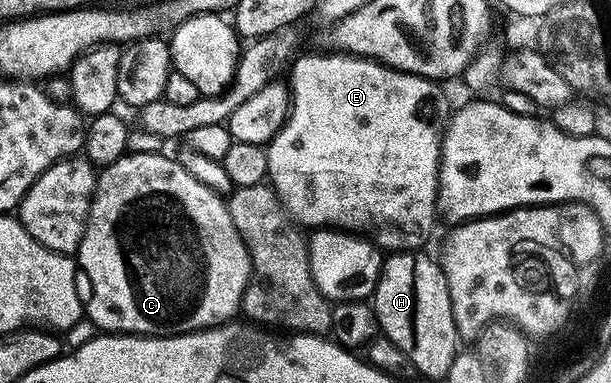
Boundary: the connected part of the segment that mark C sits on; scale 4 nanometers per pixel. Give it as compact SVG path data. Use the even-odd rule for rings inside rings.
M130 153L123 155L119 160L111 165L104 167L98 173L95 182L95 196L91 200L91 215L87 218L87 229L83 231L83 240L79 244L77 253L77 264L87 275L87 280L91 283L91 297L88 295L85 300L85 316L89 321L92 320L96 324L98 331L103 334L126 334L129 336L180 336L186 332L199 332L202 328L216 328L219 324L226 324L232 319L234 312L238 313L243 306L243 295L248 284L251 283L251 255L245 246L245 242L241 238L241 234L237 230L237 226L233 226L233 218L227 209L227 200L220 193L213 191L209 186L205 186L201 182L197 182L197 178L193 178L193 174L189 174L189 170L185 170L185 166L179 164L178 159L167 157L167 154L160 153Z

